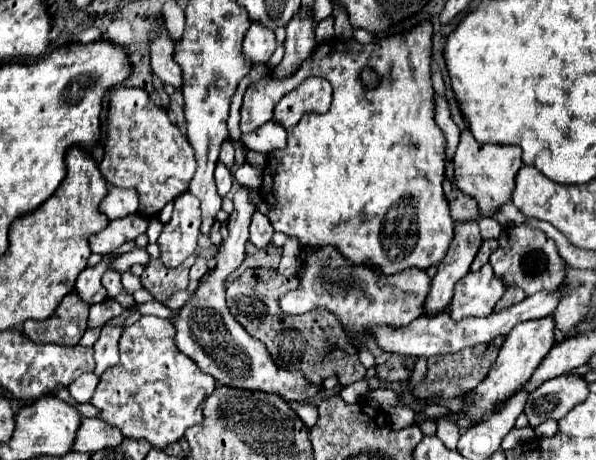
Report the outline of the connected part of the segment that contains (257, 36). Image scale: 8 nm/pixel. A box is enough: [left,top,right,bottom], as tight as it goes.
[243,22,275,64]

